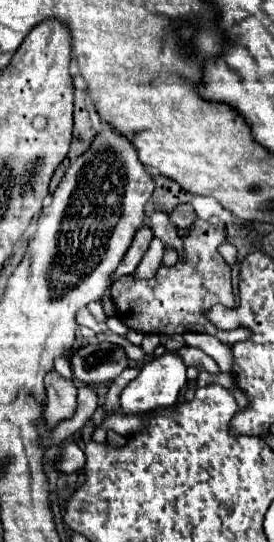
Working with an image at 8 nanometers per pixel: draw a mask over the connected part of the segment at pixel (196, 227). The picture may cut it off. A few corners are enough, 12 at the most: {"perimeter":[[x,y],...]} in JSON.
{"perimeter":[[211,217],[183,235],[183,255],[151,279],[123,275],[111,297],[129,329],[209,333],[221,331],[213,305],[235,307],[231,267]]}

